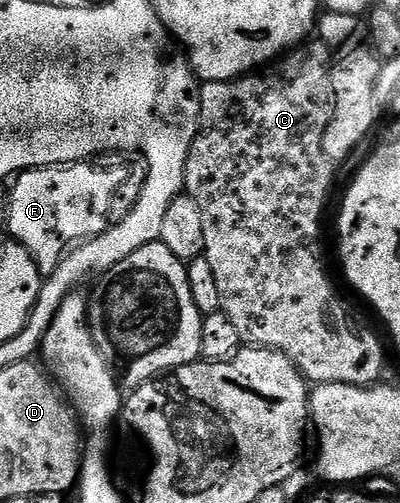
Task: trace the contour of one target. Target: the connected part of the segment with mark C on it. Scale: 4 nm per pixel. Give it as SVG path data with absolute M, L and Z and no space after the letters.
M318 39L311 40L292 48L258 71L235 77L231 81L202 82L199 127L184 167L185 193L197 203L201 231L205 231L202 256L206 257L209 267L213 267L213 279L217 279L217 291L221 291L223 304L221 311L229 315L229 320L237 326L237 331L243 336L244 342L251 347L281 351L298 367L308 382L315 385L345 383L369 386L382 378L379 376L383 373L383 361L379 357L363 357L363 341L359 338L358 331L351 326L351 321L347 318L347 309L343 306L334 283L327 278L327 269L323 266L323 249L319 246L319 224L323 221L323 208L327 205L327 196L330 195L331 184L335 181L336 166L323 146L327 128L334 115L335 95L331 82L332 46Z

